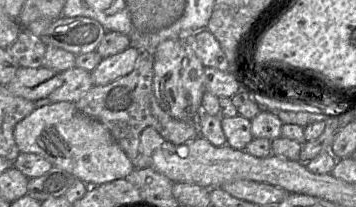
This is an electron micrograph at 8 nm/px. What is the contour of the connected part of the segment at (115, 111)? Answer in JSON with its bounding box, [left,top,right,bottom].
[76,51,199,168]

